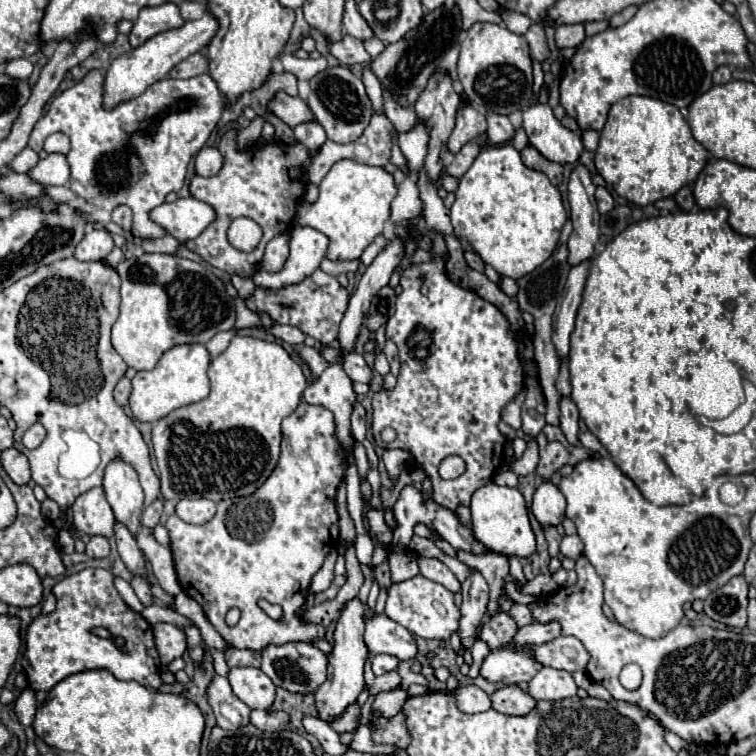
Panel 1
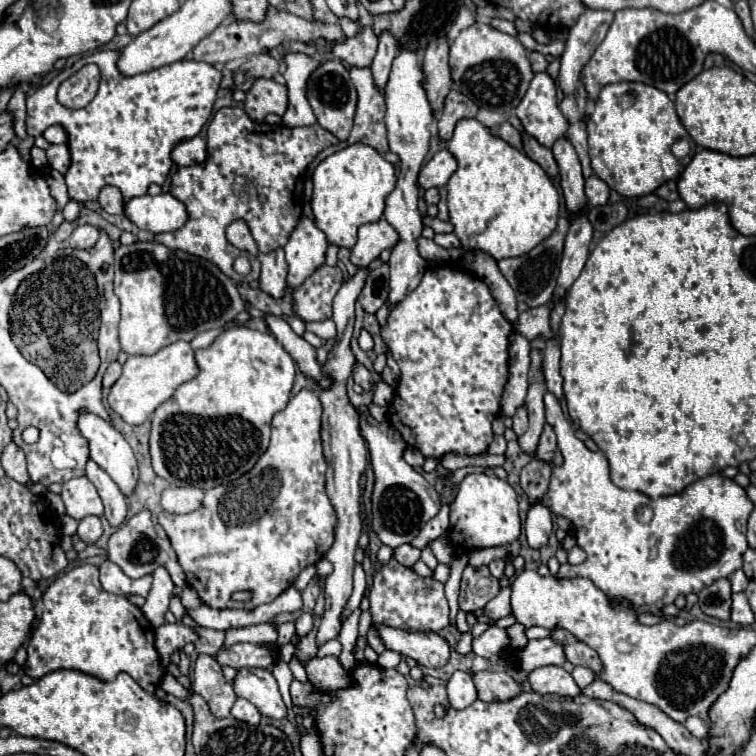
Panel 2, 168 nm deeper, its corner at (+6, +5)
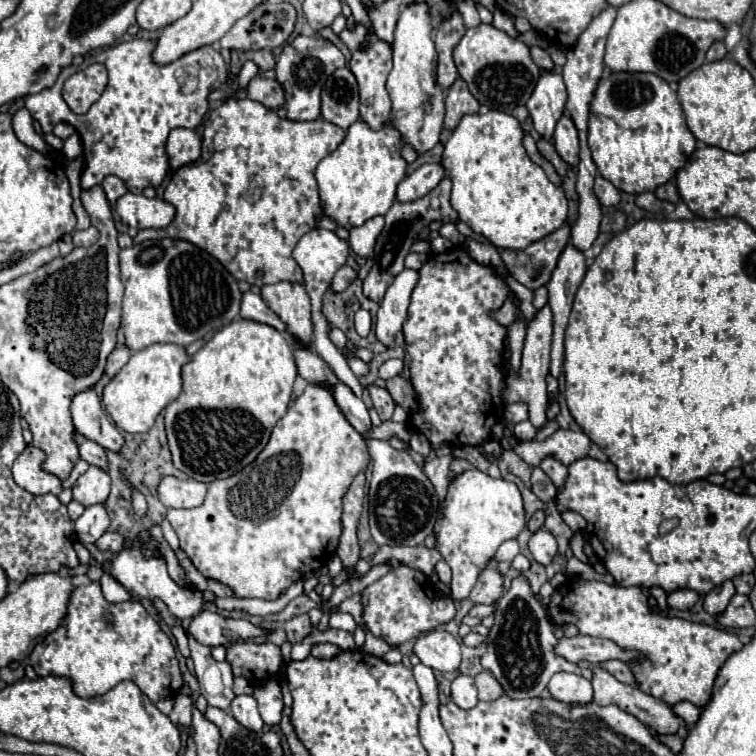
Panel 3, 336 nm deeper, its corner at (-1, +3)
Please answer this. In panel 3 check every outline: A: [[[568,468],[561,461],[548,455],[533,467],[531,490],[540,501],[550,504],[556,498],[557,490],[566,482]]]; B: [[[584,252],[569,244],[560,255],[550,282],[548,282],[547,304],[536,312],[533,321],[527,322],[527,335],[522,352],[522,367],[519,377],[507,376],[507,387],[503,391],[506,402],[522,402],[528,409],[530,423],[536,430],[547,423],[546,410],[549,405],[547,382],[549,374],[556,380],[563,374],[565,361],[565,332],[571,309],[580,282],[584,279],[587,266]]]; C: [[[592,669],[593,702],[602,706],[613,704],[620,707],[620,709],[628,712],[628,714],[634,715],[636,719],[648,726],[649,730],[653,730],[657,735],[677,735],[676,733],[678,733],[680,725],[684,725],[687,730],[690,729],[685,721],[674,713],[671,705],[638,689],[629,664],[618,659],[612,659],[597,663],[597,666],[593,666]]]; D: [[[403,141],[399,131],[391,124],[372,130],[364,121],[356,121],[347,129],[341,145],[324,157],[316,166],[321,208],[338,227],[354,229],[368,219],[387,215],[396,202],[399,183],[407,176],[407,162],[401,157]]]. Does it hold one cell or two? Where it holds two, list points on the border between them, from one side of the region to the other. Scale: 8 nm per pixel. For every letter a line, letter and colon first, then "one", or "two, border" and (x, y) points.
A: two, border (537, 465), (548, 477), (557, 488)
B: two, border (547, 303), (552, 313), (552, 337), (549, 354), (550, 373)
C: two, border (596, 666), (609, 671), (622, 682), (636, 686)
D: one

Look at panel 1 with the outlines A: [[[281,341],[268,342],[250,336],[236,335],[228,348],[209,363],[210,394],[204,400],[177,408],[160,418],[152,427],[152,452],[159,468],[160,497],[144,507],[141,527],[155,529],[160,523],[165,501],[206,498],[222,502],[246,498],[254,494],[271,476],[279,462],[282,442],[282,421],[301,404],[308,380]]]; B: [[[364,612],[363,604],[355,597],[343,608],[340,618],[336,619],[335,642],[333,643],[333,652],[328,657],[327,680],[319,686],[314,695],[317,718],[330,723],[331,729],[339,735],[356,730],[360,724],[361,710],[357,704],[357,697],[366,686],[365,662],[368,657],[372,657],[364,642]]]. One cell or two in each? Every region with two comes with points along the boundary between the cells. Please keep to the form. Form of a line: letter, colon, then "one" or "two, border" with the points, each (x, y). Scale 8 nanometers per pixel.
A: one
B: two, border (356, 703), (350, 705), (338, 718), (334, 718), (330, 723)

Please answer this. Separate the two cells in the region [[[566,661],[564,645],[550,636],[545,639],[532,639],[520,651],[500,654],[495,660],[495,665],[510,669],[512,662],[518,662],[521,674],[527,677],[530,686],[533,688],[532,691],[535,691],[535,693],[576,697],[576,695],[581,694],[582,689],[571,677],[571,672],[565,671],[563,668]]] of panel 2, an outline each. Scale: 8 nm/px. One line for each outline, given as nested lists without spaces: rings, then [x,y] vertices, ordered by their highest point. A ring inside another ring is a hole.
[[[550,636],[532,639],[520,651],[500,654],[495,665],[510,669],[512,662],[518,662],[521,674],[527,676],[533,669],[547,665],[563,666],[566,661],[564,645]]]
[[[547,665],[533,669],[526,677],[535,693],[576,697],[582,689],[571,676],[571,672],[565,671],[563,666]]]

